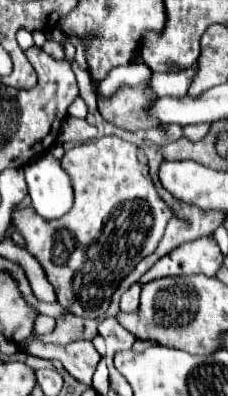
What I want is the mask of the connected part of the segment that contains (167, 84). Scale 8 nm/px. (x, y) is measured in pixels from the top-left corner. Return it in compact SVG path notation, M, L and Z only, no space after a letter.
M197 63L181 73L153 73L151 87L159 97L185 97L193 77L197 73Z

